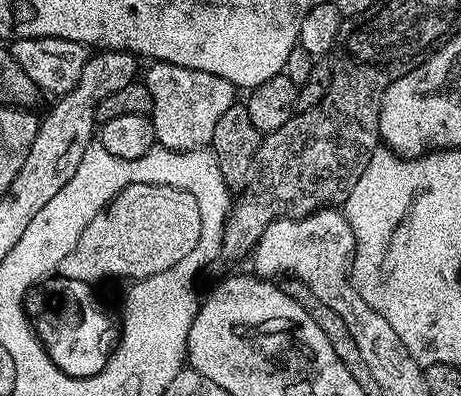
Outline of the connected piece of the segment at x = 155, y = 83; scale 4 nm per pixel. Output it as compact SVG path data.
M154 62L150 67L153 68L145 76L143 75L143 82L151 93L153 102L151 118L157 143L169 151L200 151L208 148L213 142L215 125L219 117L223 117L223 113L227 113L227 109L231 109L231 105L235 102L235 88L227 81L223 81L223 77L215 77L211 73L203 73L179 65Z

